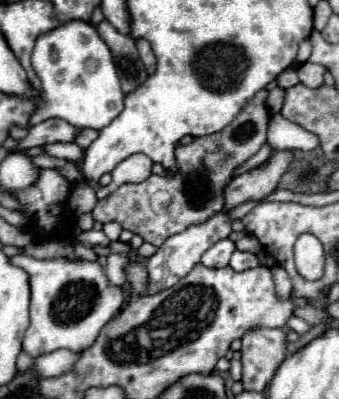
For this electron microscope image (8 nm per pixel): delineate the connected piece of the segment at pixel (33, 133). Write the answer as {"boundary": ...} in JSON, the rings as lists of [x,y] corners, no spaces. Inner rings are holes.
{"boundary":[[[54,118],[54,120],[46,120],[38,126],[28,128],[28,134],[18,140],[16,150],[28,150],[32,146],[44,146],[44,144],[54,144],[54,142],[74,142],[78,130],[68,124],[66,120]]]}

